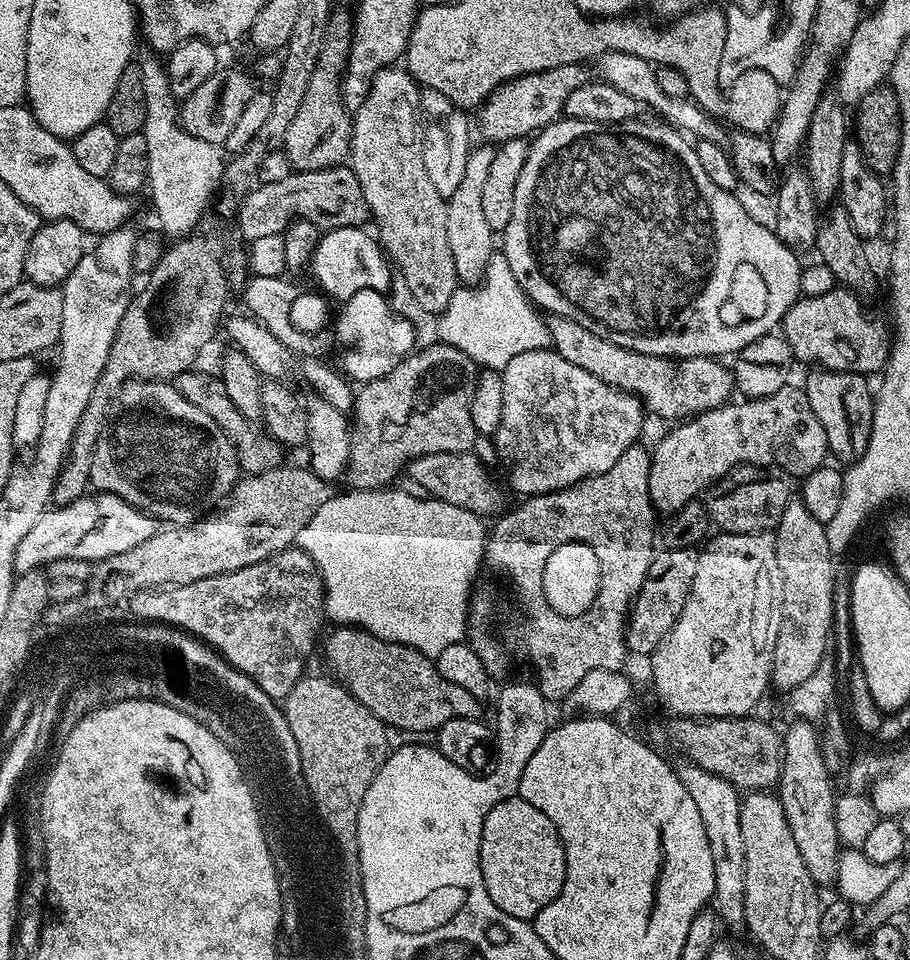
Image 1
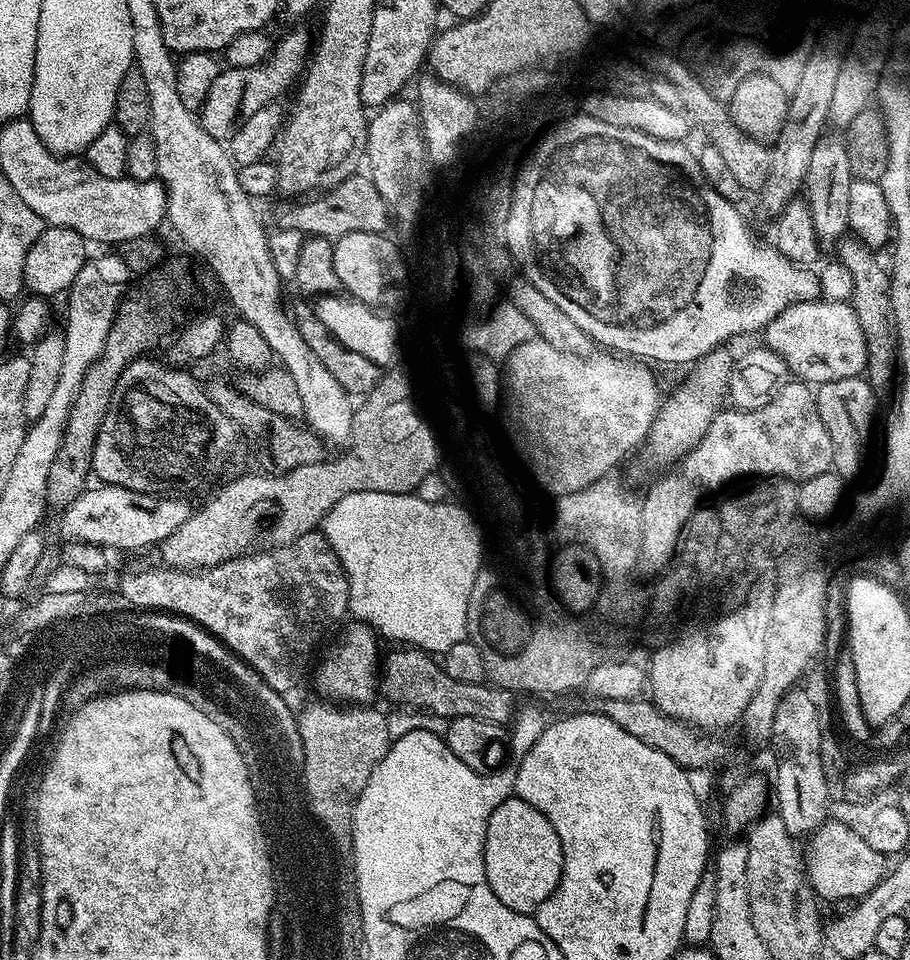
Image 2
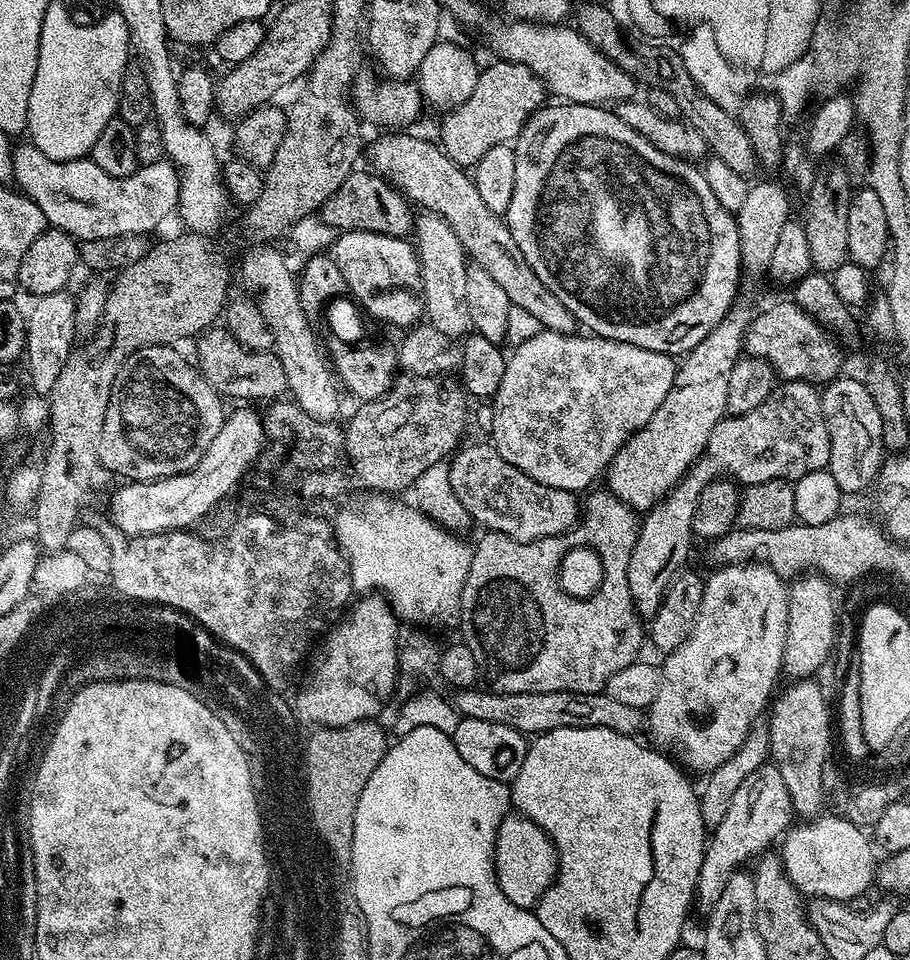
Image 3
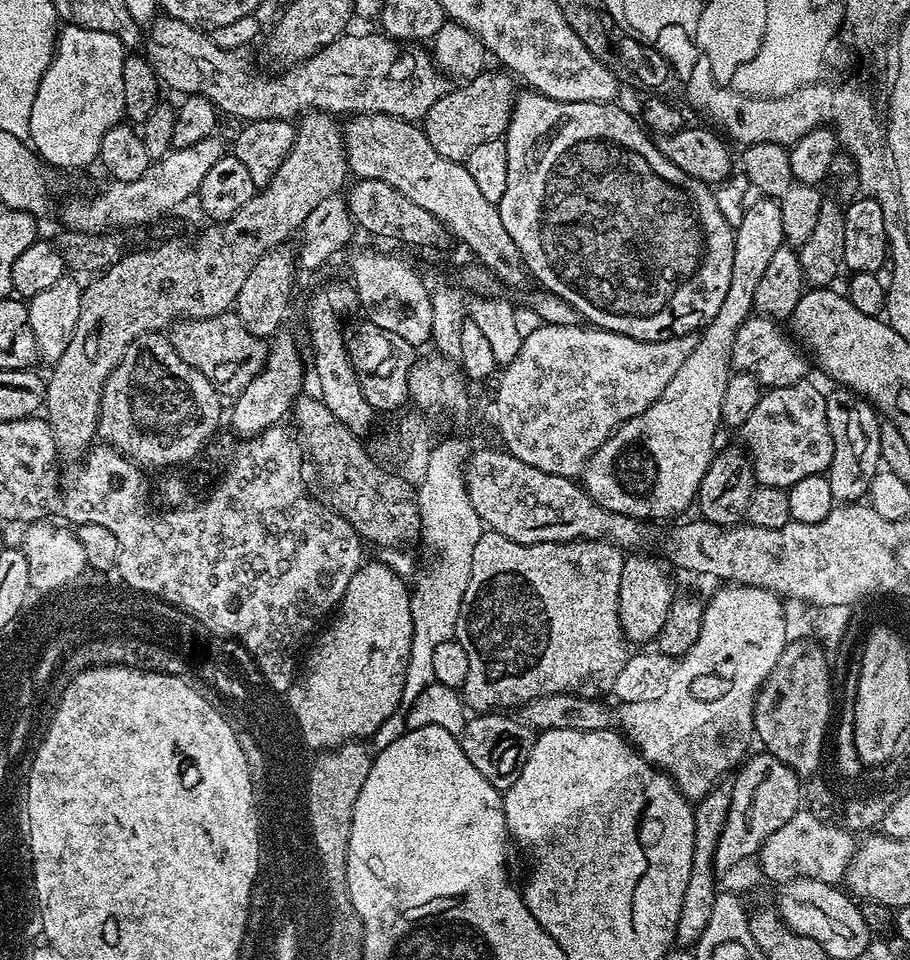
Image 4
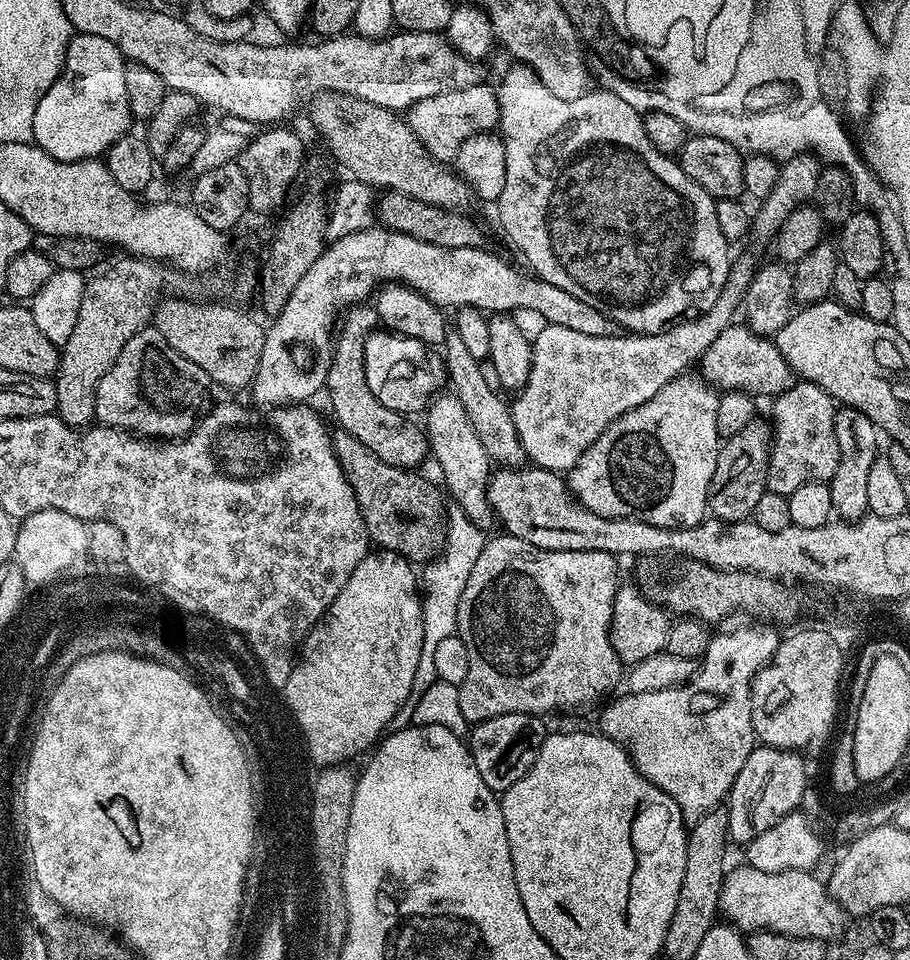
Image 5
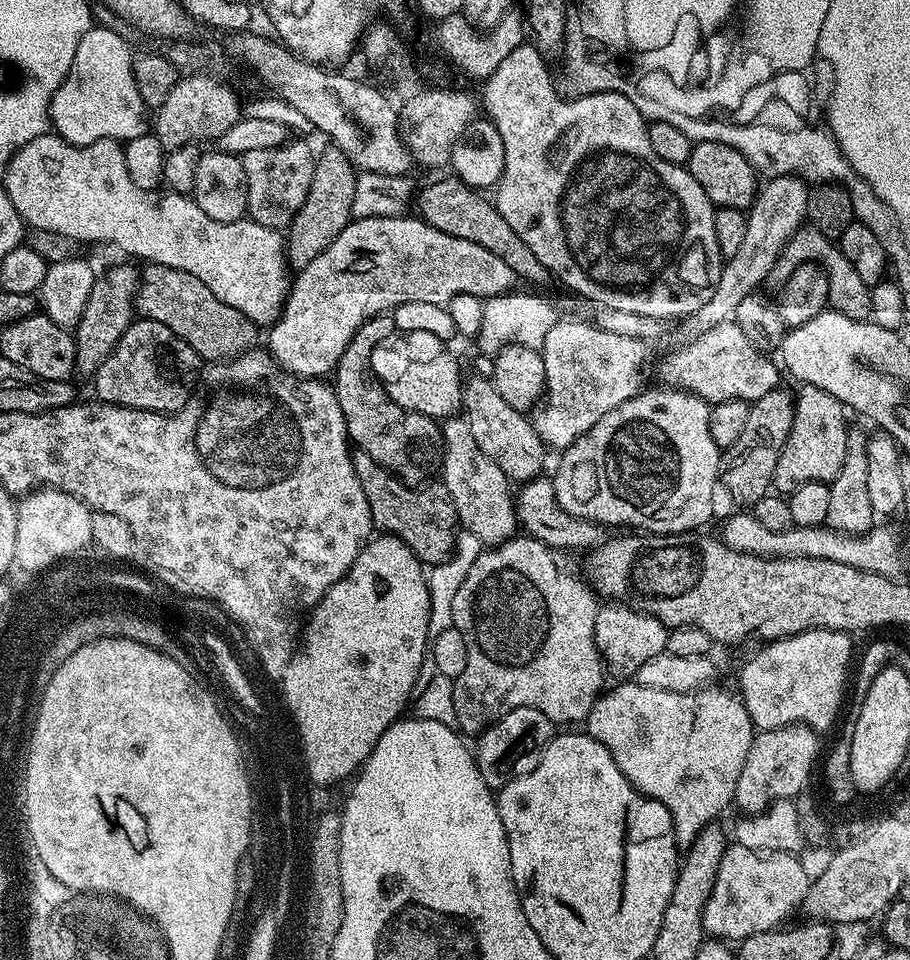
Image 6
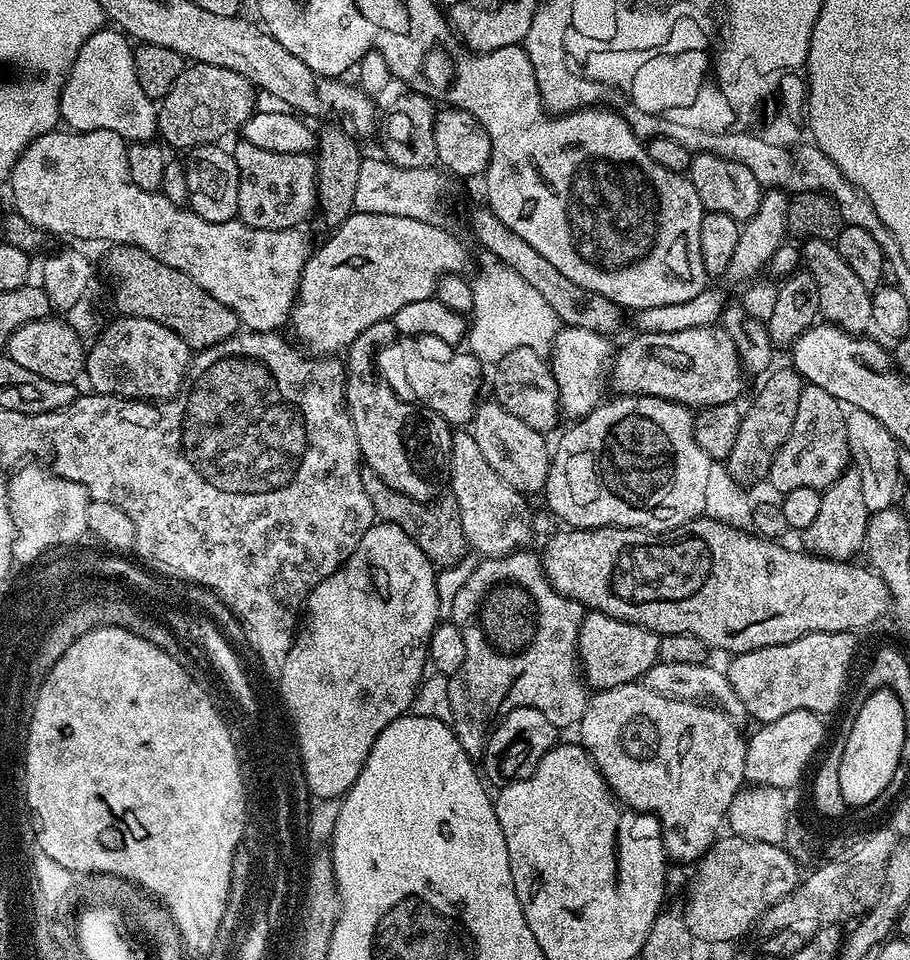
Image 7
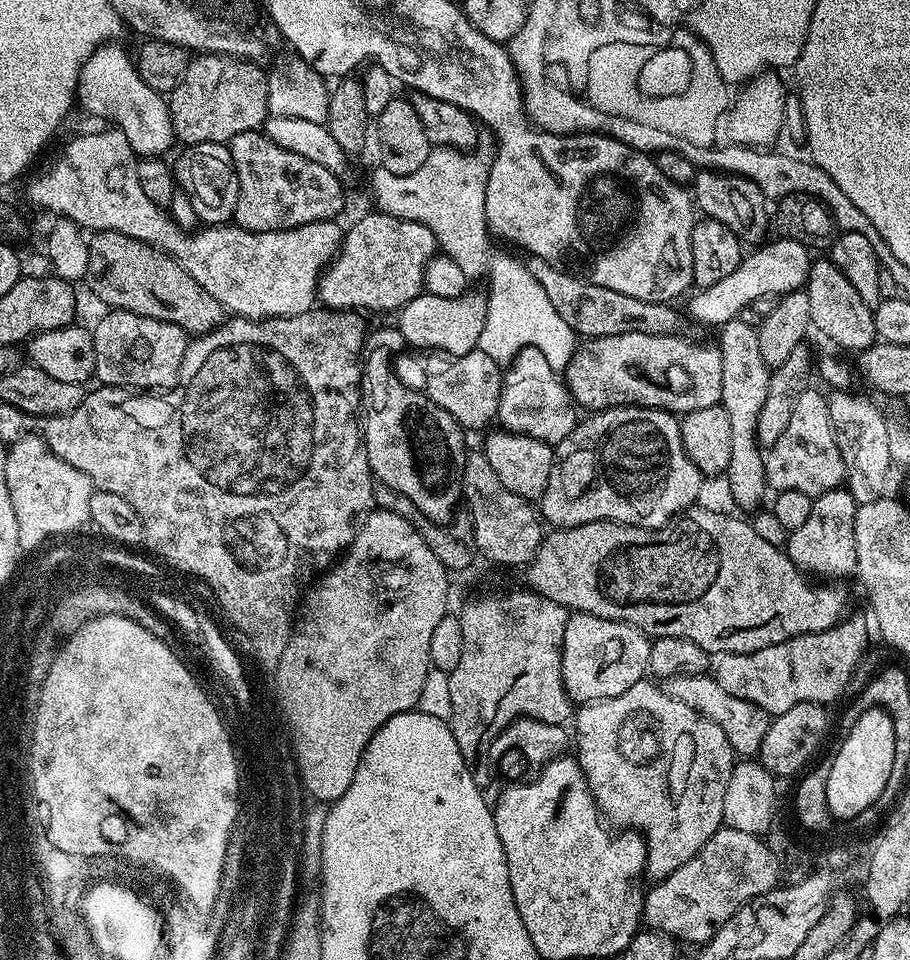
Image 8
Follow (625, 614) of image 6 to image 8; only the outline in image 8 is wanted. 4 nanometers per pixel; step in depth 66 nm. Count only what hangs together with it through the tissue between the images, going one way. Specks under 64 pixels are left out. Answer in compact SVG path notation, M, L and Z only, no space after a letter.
M572 612L566 622L566 630L562 634L560 647L560 669L562 682L569 700L573 705L591 704L594 700L609 700L618 698L625 690L630 690L639 680L645 679L650 660L650 646L652 640L639 632L634 626L623 624L617 620L598 618L594 614Z

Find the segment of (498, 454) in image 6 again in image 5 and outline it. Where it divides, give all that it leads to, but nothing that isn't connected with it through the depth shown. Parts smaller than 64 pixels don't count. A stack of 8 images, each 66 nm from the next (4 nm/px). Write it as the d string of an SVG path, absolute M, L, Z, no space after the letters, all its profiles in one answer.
M454 330L449 331L444 337L442 359L446 365L447 379L452 379L451 391L462 402L466 415L470 418L470 426L474 426L474 434L478 434L478 442L482 442L489 461L500 466L523 465L526 457L522 450L522 442L518 442L518 430L514 430L509 401L503 400L499 396L501 393L488 385L488 380L480 369L483 368L481 361L475 360L467 352L462 338L458 338Z

